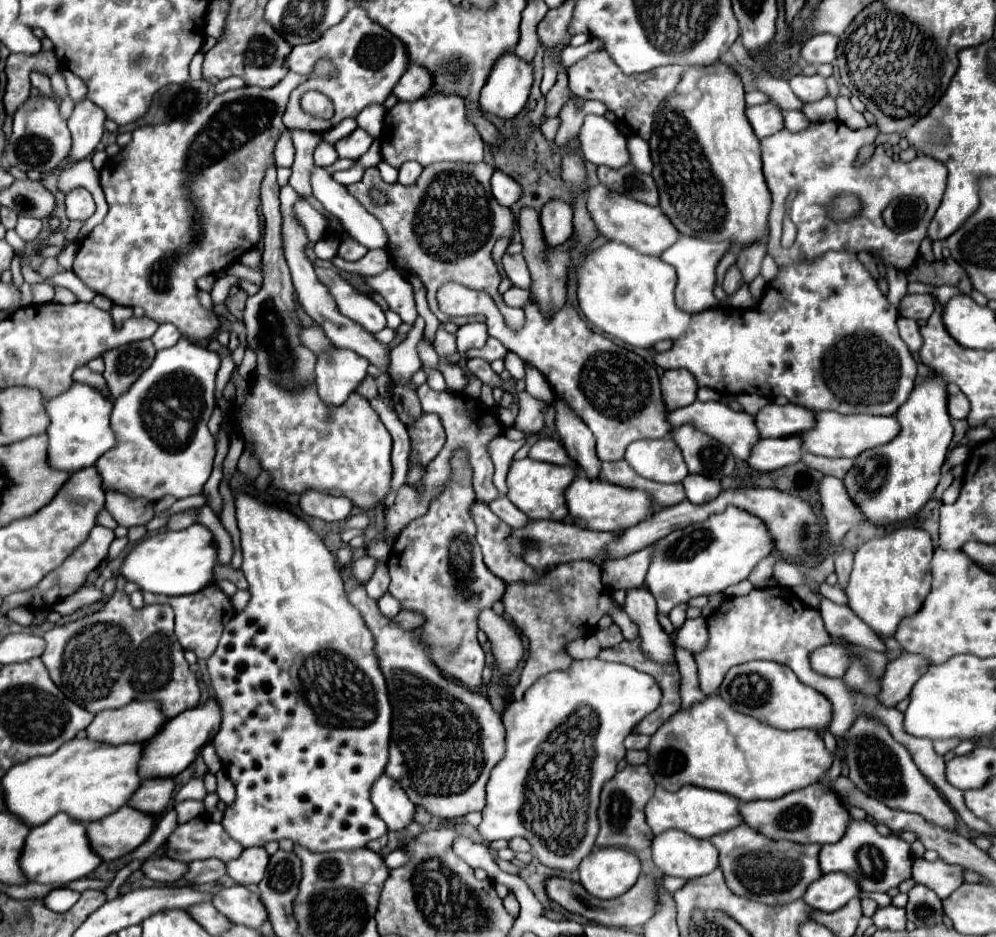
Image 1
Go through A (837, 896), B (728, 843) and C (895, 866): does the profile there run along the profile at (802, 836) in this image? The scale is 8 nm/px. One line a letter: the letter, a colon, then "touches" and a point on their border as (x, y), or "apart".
A: apart
B: touches (779, 839)
C: touches (841, 838)

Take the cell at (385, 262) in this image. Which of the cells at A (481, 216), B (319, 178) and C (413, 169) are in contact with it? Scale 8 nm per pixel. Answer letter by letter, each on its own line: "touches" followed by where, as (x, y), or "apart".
A: touches (390, 255)
B: touches (378, 248)
C: apart

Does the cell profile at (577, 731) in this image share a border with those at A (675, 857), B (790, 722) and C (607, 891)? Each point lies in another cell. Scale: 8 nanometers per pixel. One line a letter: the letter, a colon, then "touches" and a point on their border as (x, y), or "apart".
A: apart
B: apart
C: touches (585, 857)

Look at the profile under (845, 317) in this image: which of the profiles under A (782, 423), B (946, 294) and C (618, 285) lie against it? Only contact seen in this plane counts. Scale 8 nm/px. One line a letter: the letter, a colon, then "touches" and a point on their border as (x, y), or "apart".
A: touches (803, 406)
B: apart
C: touches (685, 329)

